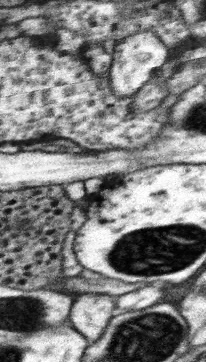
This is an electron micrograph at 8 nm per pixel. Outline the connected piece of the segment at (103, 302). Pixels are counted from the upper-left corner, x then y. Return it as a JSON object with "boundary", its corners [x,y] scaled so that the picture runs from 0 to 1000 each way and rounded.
{"boundary":[[[485,801],[432,812],[383,812],[359,829],[340,892],[364,912],[422,928],[442,948],[466,945],[563,876],[578,820],[495,812]]]}

